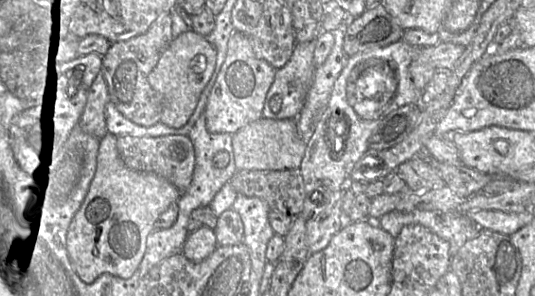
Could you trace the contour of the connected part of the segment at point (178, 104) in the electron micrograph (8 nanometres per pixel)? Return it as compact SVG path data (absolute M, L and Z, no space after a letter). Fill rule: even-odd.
M192 30L172 40L148 76L149 84L161 96L162 124L174 129L182 128L187 124L215 70L216 56L215 48L206 37Z

